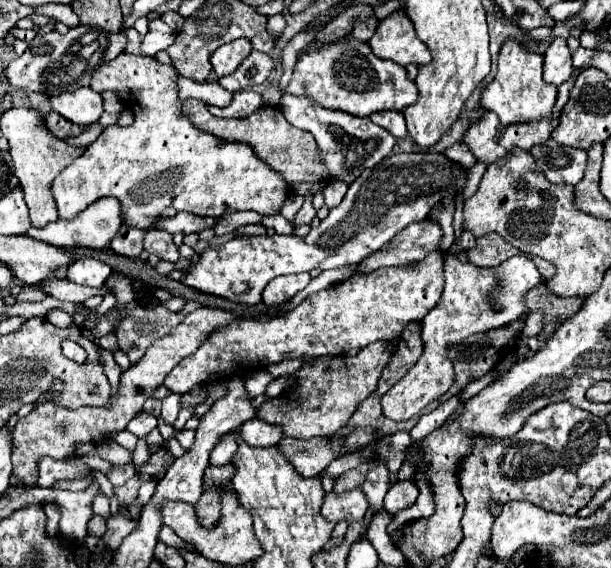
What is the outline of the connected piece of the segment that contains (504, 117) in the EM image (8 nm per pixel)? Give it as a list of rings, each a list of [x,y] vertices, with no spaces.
[[[508,39],[500,49],[498,73],[494,81],[482,93],[482,107],[486,111],[496,113],[502,125],[530,123],[530,121],[540,121],[540,119],[550,117],[556,105],[558,89],[554,85],[548,85],[542,79],[542,63],[544,63],[542,55],[530,53],[520,43]]]

